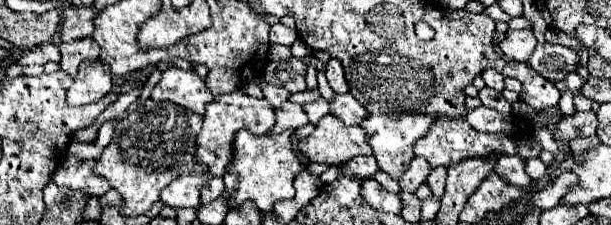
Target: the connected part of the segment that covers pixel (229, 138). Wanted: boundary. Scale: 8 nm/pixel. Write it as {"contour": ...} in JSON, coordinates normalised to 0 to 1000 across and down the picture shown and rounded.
{"contour":[[[386,400],[380,418],[363,418],[357,444],[344,453],[334,498],[334,551],[331,587],[324,596],[324,658],[321,658],[321,711],[340,738],[340,764],[347,782],[367,782],[370,729],[376,729],[376,640],[383,631],[383,604],[393,569],[406,569],[416,596],[435,596],[448,560],[448,471],[435,436],[416,436],[403,418],[399,400]]]}

